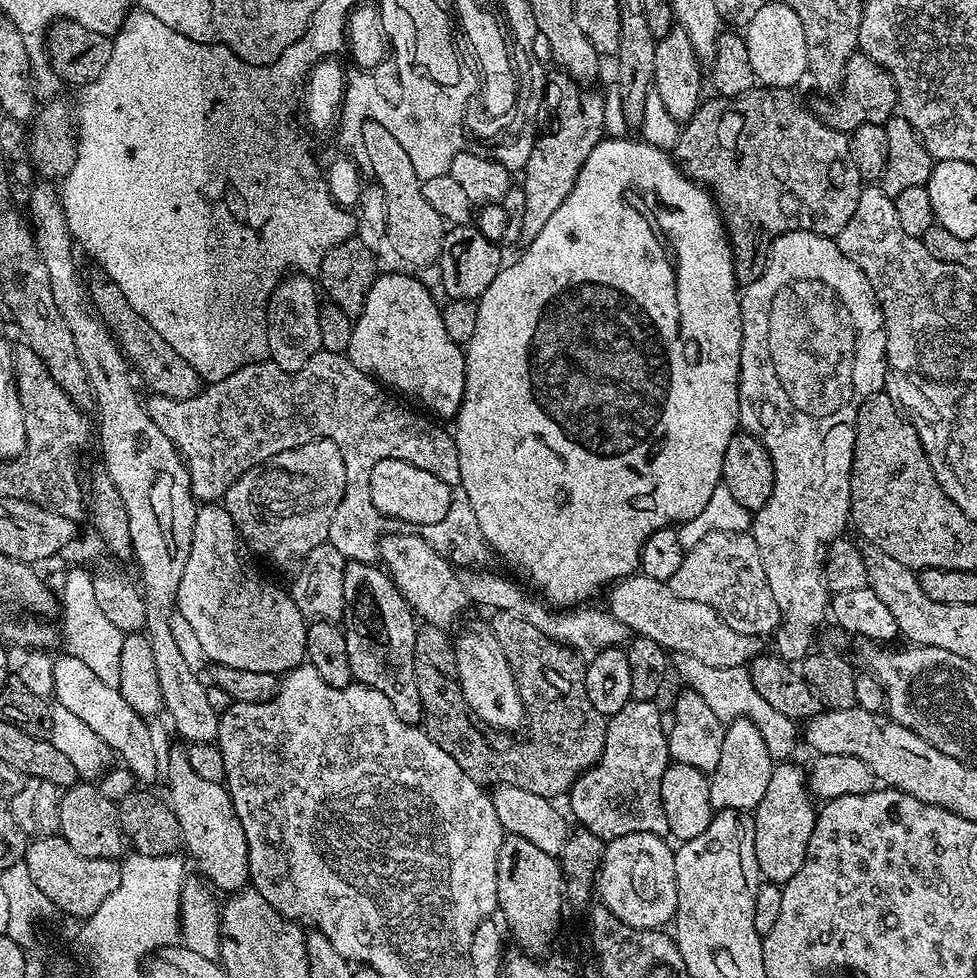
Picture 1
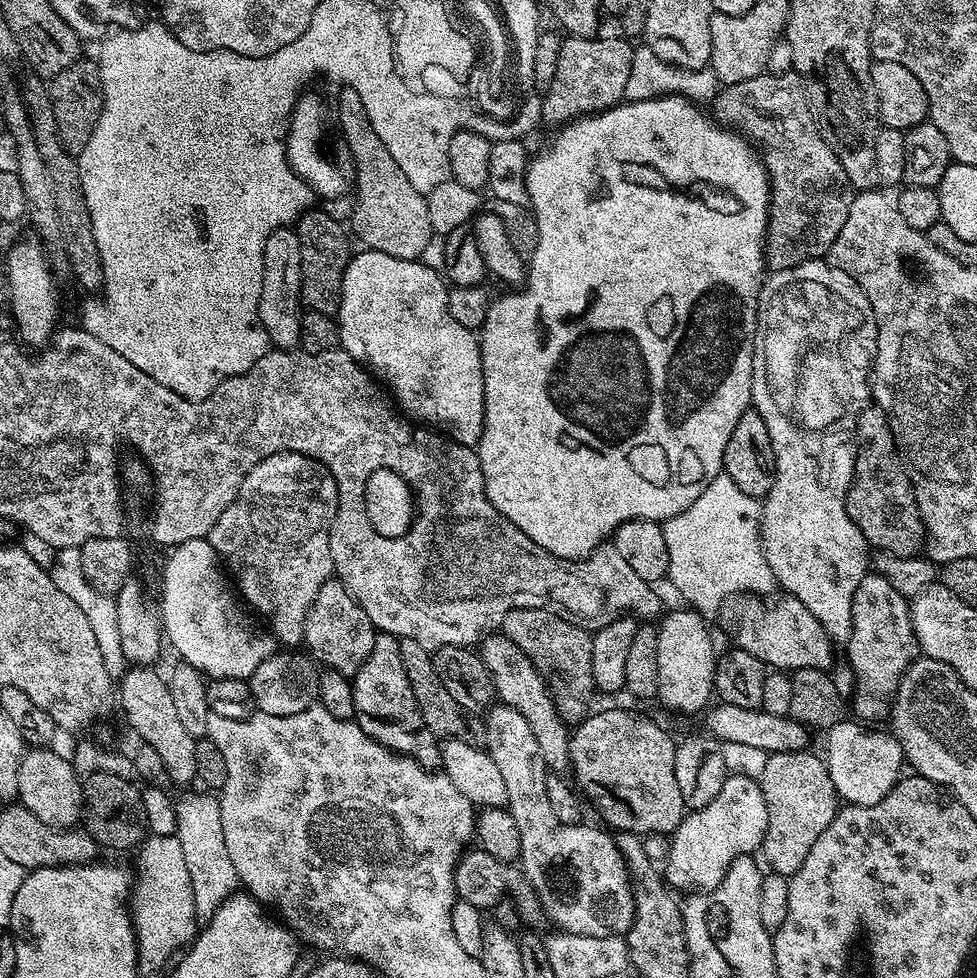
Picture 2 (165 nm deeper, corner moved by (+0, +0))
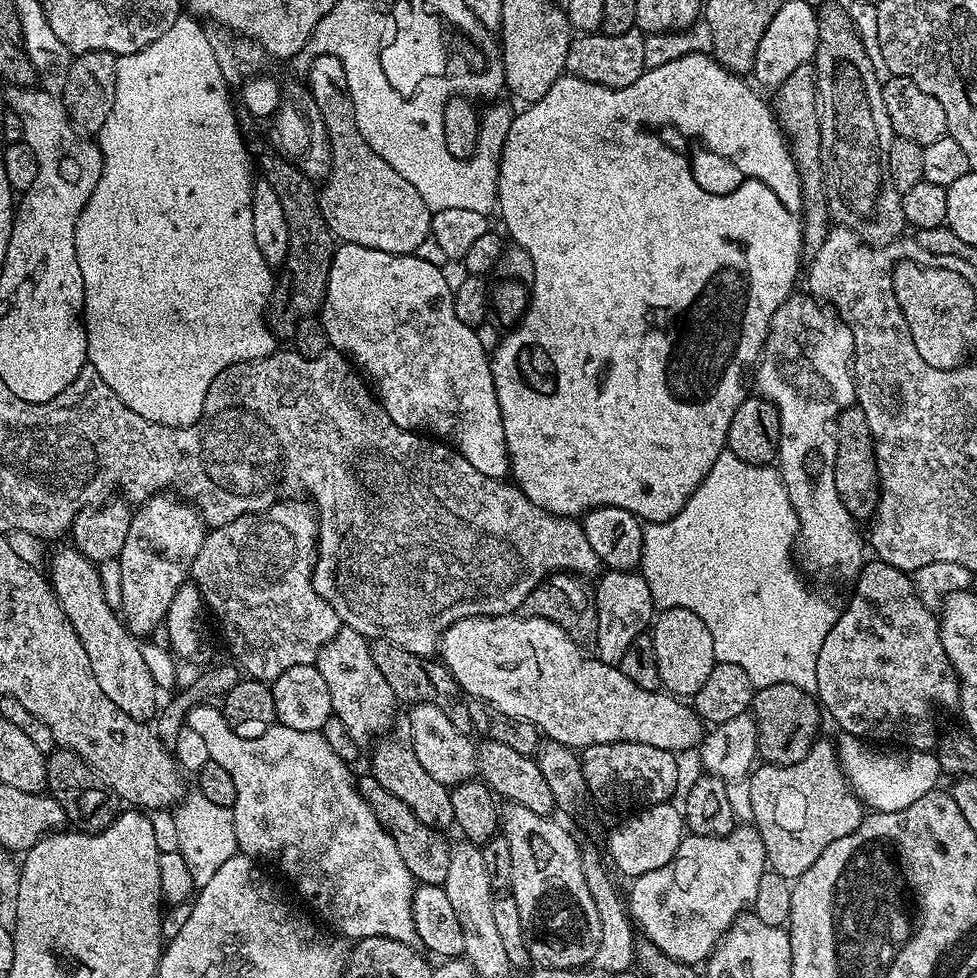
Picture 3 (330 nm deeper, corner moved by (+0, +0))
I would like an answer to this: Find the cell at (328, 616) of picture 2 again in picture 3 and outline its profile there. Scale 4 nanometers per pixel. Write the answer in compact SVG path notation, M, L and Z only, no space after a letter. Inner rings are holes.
M341 627L340 633L320 651L315 665L318 674L322 674L322 679L326 681L326 690L330 690L332 715L339 718L342 726L346 726L350 738L354 738L356 743L361 746L368 746L377 738L383 737L387 733L384 731L392 724L392 715L396 712L395 706L397 707L398 701L394 690L390 690L390 686L382 678L382 670L378 670L378 666L374 666L369 641L359 632L355 632L353 628Z

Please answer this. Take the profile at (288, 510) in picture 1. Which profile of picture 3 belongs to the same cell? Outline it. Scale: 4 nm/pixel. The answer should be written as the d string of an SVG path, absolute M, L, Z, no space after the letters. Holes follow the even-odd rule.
M304 498L285 499L263 514L238 517L205 535L190 576L207 611L209 608L216 615L228 652L233 656L231 659L245 677L271 682L278 674L290 670L290 666L315 664L320 651L340 633L342 625L338 614L312 585L317 535L317 509Z

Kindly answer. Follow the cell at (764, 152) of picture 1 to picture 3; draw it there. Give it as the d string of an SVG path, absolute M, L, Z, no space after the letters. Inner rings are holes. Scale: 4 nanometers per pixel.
M811 63L798 66L785 82L775 89L776 98L772 109L776 114L781 131L792 149L792 158L799 172L800 193L803 196L804 230L803 251L807 257L815 256L832 229L832 219L828 210L827 188L824 171L821 170L821 130L816 116L815 69Z

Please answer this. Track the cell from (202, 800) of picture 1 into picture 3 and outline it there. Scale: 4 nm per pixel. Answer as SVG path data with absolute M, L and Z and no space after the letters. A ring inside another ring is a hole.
M74 546L67 547L52 556L50 583L78 638L82 638L86 658L90 658L90 670L94 670L94 678L98 678L102 694L106 694L106 698L110 698L110 702L114 702L122 714L141 722L151 721L158 711L158 689L146 667L146 660L142 658L141 641L129 632L117 609L106 602L99 567Z

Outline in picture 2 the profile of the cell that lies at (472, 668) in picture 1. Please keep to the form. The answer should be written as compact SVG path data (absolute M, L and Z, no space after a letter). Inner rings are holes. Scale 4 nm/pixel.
M500 702L488 709L488 721L484 724L484 736L488 739L486 750L494 758L494 766L502 773L502 782L506 782L507 810L518 826L520 855L518 864L524 867L523 879L532 885L538 894L544 915L557 924L557 929L570 936L618 936L627 933L632 925L636 903L632 893L632 877L628 875L628 864L616 845L615 839L603 827L591 828L587 822L563 824L554 818L550 810L550 798L546 798L546 769L542 750L534 740L534 730L526 723L526 718L518 714L506 703Z

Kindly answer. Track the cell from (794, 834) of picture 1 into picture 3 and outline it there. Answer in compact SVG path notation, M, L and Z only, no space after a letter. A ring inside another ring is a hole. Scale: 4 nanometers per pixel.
M817 739L806 758L802 758L802 762L794 762L790 766L764 762L751 773L748 780L753 806L752 824L762 838L767 867L793 882L802 874L806 874L810 866L814 866L818 854L822 854L822 850L826 850L830 842L838 842L838 838L846 838L846 834L858 830L866 815L865 805L853 792L844 776L837 745L832 740L824 739Z

